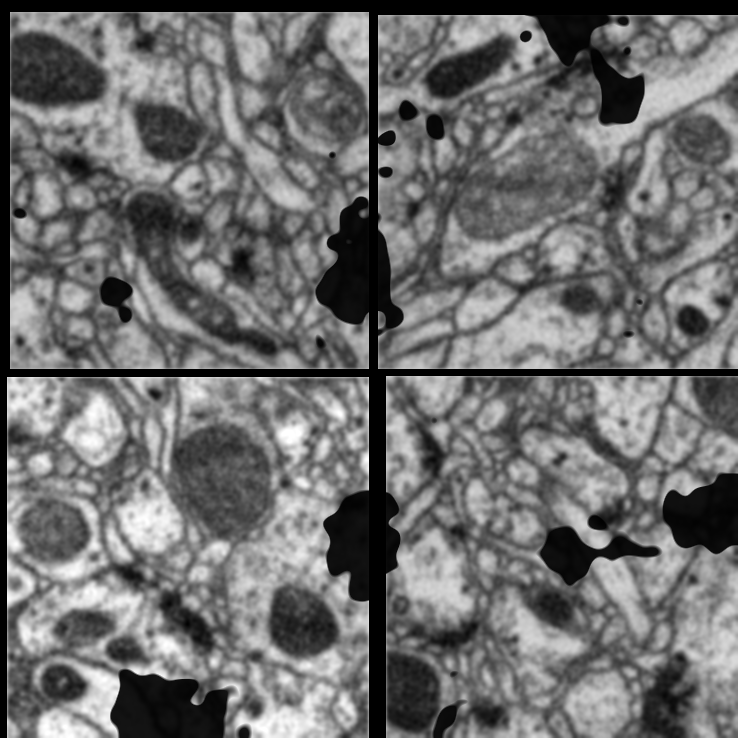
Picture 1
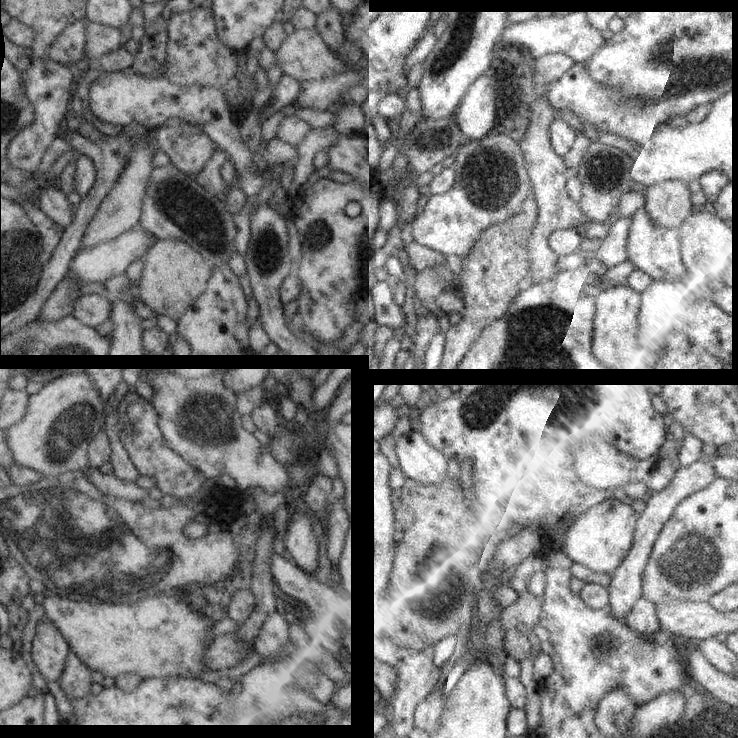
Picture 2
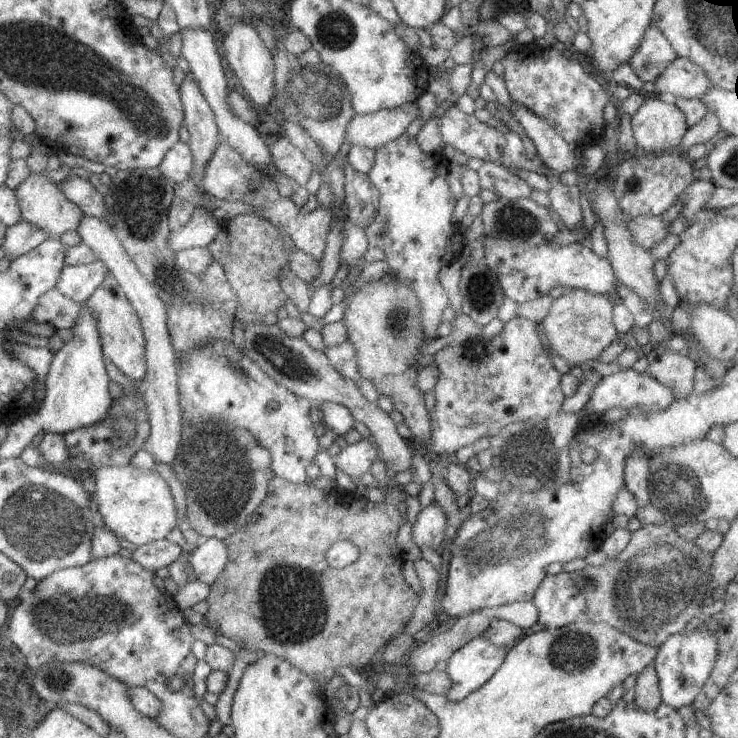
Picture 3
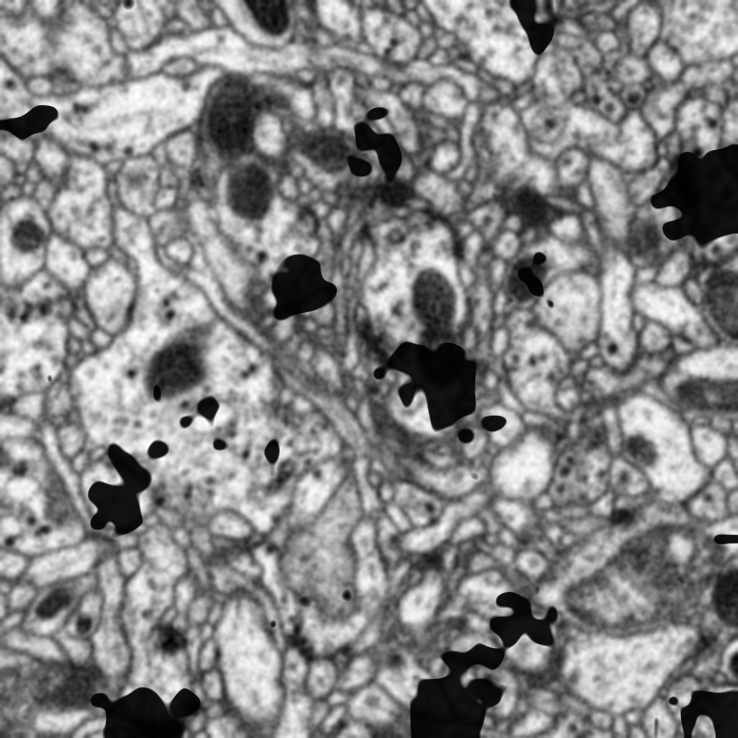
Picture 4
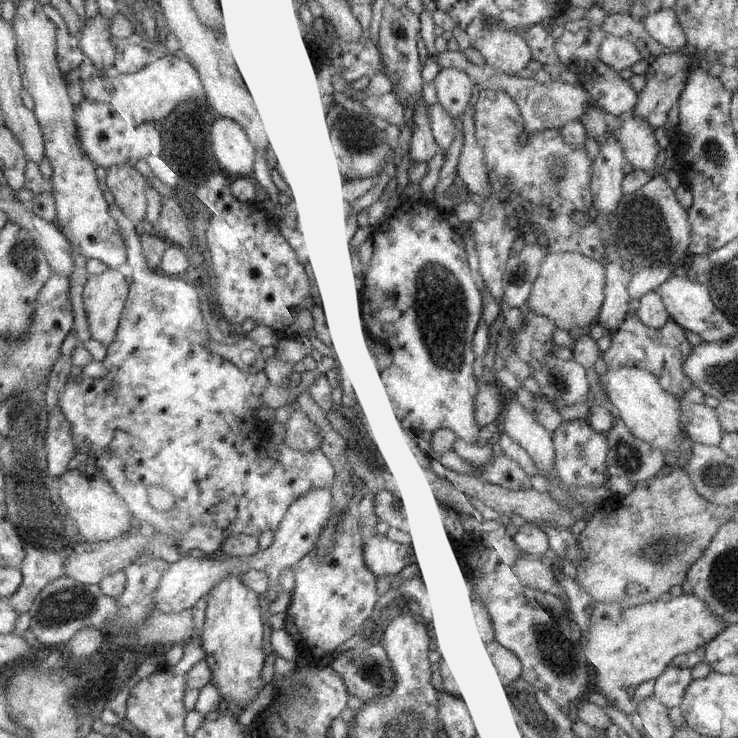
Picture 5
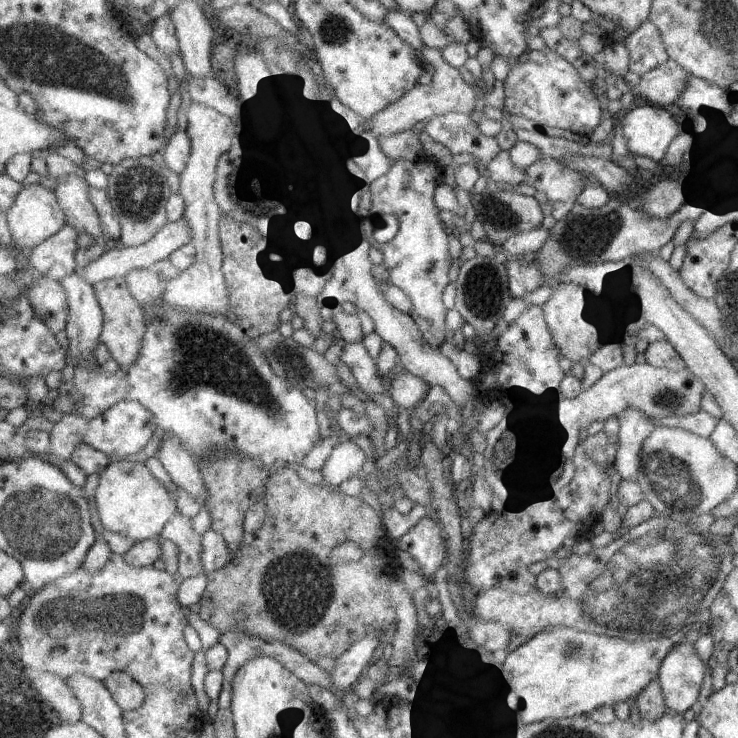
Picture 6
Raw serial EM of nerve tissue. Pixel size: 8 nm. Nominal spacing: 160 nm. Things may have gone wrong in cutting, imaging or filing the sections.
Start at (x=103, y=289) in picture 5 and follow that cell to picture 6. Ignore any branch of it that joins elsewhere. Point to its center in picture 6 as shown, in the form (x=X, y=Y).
(x=126, y=329)

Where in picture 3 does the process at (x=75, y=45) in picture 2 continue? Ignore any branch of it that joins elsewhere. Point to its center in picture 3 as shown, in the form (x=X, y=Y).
(x=737, y=116)

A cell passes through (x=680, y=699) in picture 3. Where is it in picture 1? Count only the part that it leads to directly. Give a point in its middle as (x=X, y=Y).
(x=695, y=301)

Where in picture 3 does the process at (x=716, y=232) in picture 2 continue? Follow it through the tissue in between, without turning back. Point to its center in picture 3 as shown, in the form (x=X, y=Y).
(x=44, y=204)

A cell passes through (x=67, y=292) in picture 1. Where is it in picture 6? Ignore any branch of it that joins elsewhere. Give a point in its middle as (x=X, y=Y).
(x=117, y=263)

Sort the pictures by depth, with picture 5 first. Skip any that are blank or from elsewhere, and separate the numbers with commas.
5, 4, 2, 6, 3, 1

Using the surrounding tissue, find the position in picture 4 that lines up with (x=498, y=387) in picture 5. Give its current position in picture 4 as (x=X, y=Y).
(x=492, y=403)

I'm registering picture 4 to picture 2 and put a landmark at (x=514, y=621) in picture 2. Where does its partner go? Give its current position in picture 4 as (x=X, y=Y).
(x=216, y=582)

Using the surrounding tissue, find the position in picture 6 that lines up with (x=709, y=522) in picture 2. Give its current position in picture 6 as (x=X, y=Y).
(x=21, y=483)

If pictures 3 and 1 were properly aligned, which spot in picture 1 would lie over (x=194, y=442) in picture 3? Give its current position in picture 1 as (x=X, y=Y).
(x=201, y=449)

